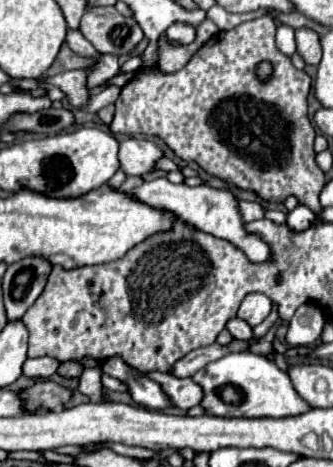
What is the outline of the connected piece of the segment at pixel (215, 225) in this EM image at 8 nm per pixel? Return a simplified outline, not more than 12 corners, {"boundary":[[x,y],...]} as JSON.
{"boundary":[[145,181],[131,195],[233,243],[251,263],[271,247],[245,229],[229,189]]}

